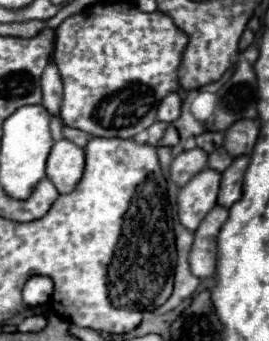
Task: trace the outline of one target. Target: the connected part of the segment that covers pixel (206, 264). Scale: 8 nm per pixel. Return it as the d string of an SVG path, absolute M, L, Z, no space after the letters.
M215 206L195 230L195 242L191 248L189 264L191 272L197 278L209 278L217 270L217 234L225 224L229 210L223 206Z

